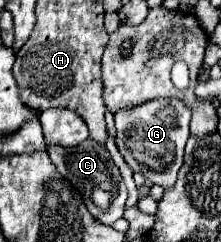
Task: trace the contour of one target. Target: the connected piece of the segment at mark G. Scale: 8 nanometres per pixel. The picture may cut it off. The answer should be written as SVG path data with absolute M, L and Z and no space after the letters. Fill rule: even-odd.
M177 97L151 99L131 109L119 109L115 113L117 149L133 171L145 175L145 179L169 189L175 185L177 171L183 163L183 149L189 137L191 109Z

